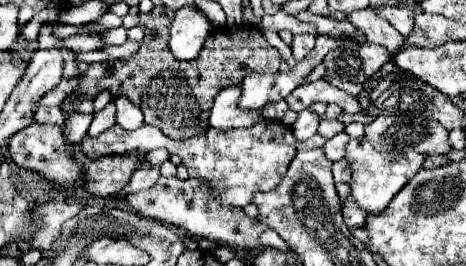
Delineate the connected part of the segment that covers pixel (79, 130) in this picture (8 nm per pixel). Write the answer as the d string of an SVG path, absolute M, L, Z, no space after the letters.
M65 113L65 137L67 141L71 141L73 145L79 143L85 135L87 135L87 129L93 121L93 115L85 115L85 113Z

